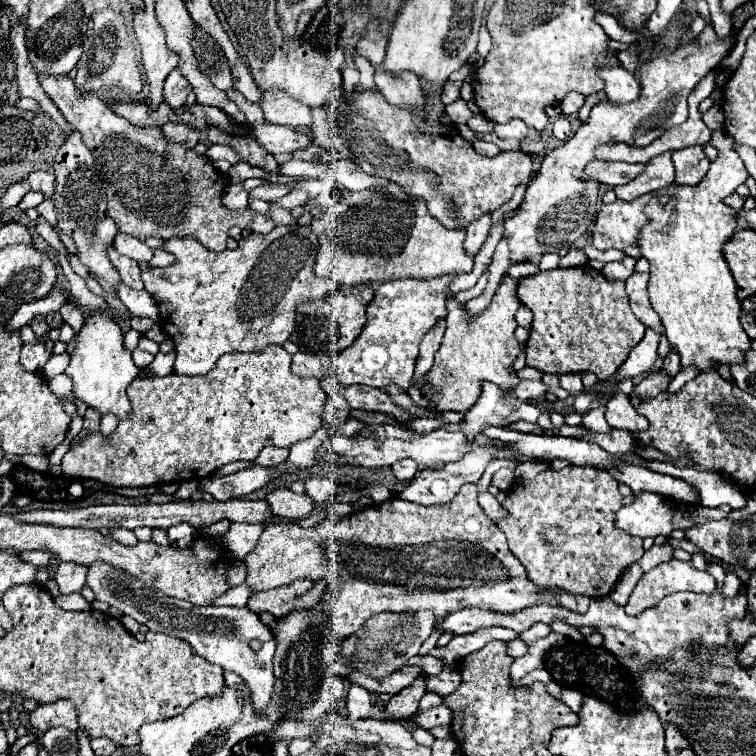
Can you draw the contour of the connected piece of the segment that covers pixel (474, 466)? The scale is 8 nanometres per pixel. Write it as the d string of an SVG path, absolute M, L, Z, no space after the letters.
M476 450L476 452L470 452L470 456L464 456L460 462L456 464L446 464L444 468L426 468L422 472L416 474L416 478L410 482L410 486L406 486L402 492L398 492L396 496L402 498L402 500L410 500L410 502L416 502L416 504L422 504L422 506L434 506L434 504L444 504L444 502L450 502L456 492L464 486L464 484L470 484L470 482L476 482L480 480L480 476L484 474L484 478L490 478L498 468L514 468L516 462L508 460L508 458L494 458L494 452L492 450Z

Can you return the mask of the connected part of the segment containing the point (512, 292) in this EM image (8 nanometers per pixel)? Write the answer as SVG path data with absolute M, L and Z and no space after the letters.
M504 278L500 288L496 290L492 304L476 318L468 318L464 314L464 306L460 306L454 298L448 298L448 316L446 316L446 334L442 338L442 346L436 352L434 366L426 374L426 384L422 386L422 394L426 400L436 404L436 412L468 412L476 404L482 394L482 382L494 382L502 392L512 392L520 378L512 368L514 358L522 350L518 340L514 338L516 320L514 314L520 306L516 296L516 282Z

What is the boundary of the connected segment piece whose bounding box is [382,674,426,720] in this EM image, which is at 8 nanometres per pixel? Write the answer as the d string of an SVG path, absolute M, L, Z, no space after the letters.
M424 674L410 684L408 688L404 688L402 692L394 694L390 698L390 702L382 708L384 718L388 720L410 720L414 716L414 712L418 710L418 702L426 692L426 682L424 682Z

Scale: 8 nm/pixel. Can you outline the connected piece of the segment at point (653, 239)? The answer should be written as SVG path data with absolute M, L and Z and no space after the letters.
M715 130L710 143L716 146L718 158L710 164L704 180L698 186L678 186L668 208L652 200L646 208L650 222L642 228L638 240L642 256L650 262L648 294L664 324L664 336L678 352L682 368L692 366L700 372L716 370L720 364L746 364L746 352L752 350L752 340L740 324L738 286L722 254L724 244L734 234L738 216L730 206L724 206L722 198L734 194L748 178L748 172L734 150L736 140L726 130Z

